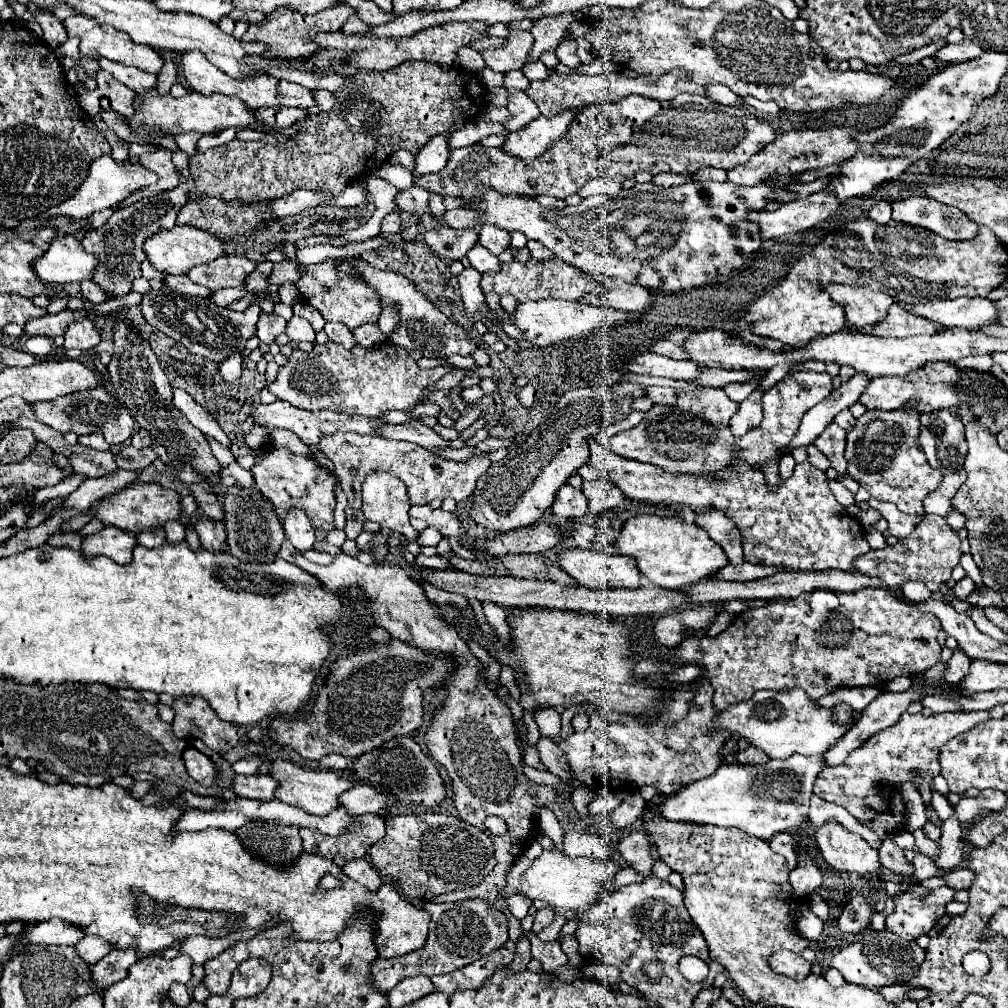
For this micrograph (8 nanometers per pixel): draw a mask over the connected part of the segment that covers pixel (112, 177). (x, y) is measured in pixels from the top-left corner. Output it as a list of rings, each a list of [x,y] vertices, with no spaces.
[[[103,154],[101,158],[93,160],[93,164],[89,166],[89,176],[81,182],[81,188],[77,188],[77,192],[69,200],[49,208],[47,212],[41,212],[41,218],[53,218],[53,216],[69,216],[75,220],[89,218],[93,212],[101,212],[105,208],[111,208],[111,206],[119,204],[123,198],[127,198],[129,194],[133,194],[149,184],[155,184],[155,182],[157,182],[157,174],[147,170],[145,166],[131,164],[129,160],[117,162],[109,154]]]

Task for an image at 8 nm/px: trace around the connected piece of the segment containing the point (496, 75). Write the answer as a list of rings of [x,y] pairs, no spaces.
[[[483,68],[481,70],[481,80],[485,86],[501,86],[503,84],[503,78],[505,78],[505,72],[489,72],[489,68]]]

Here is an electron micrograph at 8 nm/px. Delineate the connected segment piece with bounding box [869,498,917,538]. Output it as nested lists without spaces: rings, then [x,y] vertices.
[[[869,498],[869,506],[875,508],[875,510],[879,510],[883,514],[883,518],[889,522],[889,532],[895,534],[897,538],[905,538],[905,536],[909,536],[913,532],[917,516],[907,516],[907,514],[899,512],[893,504],[883,502],[883,500]]]

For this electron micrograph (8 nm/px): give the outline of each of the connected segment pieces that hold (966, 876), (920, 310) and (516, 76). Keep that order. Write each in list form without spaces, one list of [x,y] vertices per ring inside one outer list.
[[[955,868],[955,870],[947,872],[947,874],[943,874],[941,878],[945,880],[945,886],[949,886],[949,888],[953,888],[953,890],[961,890],[961,888],[965,888],[967,884],[973,882],[975,874],[969,872],[967,868]]]
[[[957,298],[957,300],[929,300],[919,304],[901,304],[907,312],[917,316],[925,316],[941,326],[963,326],[963,328],[979,328],[995,324],[997,308],[987,298]]]
[[[521,70],[517,72],[509,72],[507,78],[505,78],[505,88],[519,88],[519,90],[525,90],[529,86],[529,80],[525,78],[525,74]]]

